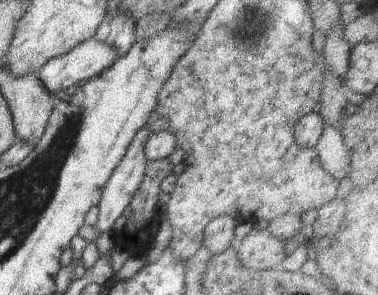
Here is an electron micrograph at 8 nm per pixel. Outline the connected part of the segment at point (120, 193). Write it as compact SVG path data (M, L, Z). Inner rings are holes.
M150 122L146 123L136 133L136 137L132 139L124 158L116 167L102 191L97 206L100 210L98 222L94 226L96 231L100 233L111 233L114 224L122 217L122 214L132 202L138 187L142 184L148 161L144 155L144 143L151 133L148 125L150 125Z

